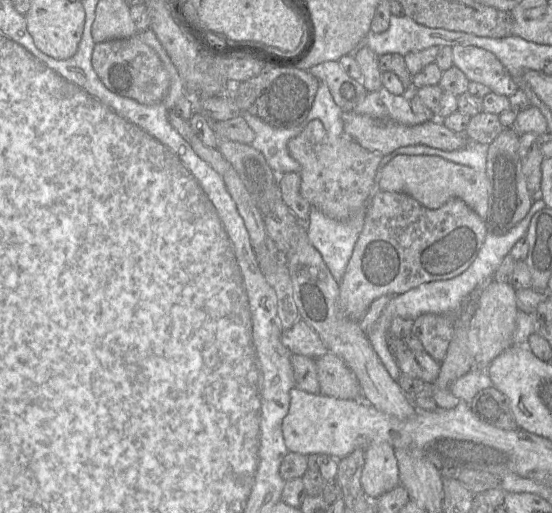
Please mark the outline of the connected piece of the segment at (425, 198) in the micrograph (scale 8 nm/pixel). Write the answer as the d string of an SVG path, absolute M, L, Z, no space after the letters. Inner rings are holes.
M397 154L381 170L380 190L406 193L429 209L441 208L450 199L459 198L483 220L489 214L490 182L486 171L440 156Z

